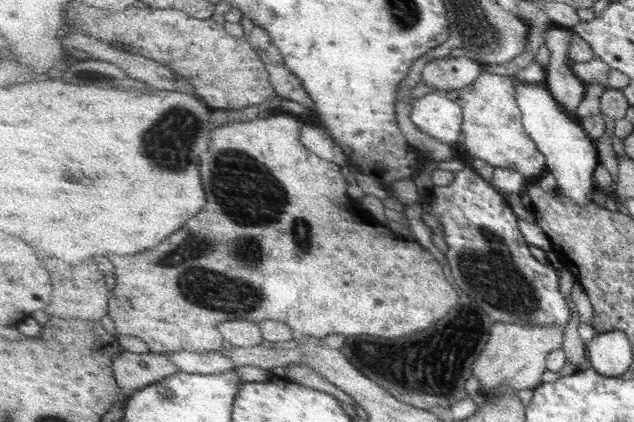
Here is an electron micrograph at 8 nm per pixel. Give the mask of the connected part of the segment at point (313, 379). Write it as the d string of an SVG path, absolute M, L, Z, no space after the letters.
M294 363L290 364L290 366L286 366L285 376L295 380L296 383L304 384L305 386L310 386L310 388L322 390L323 392L328 392L328 394L336 396L336 398L344 404L352 404L352 406L359 404L345 391L338 388L337 385L304 364Z

